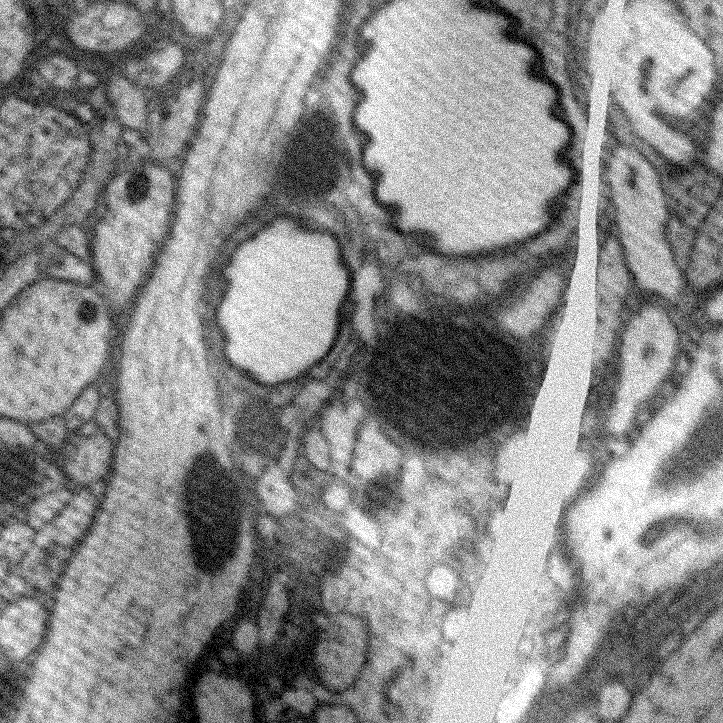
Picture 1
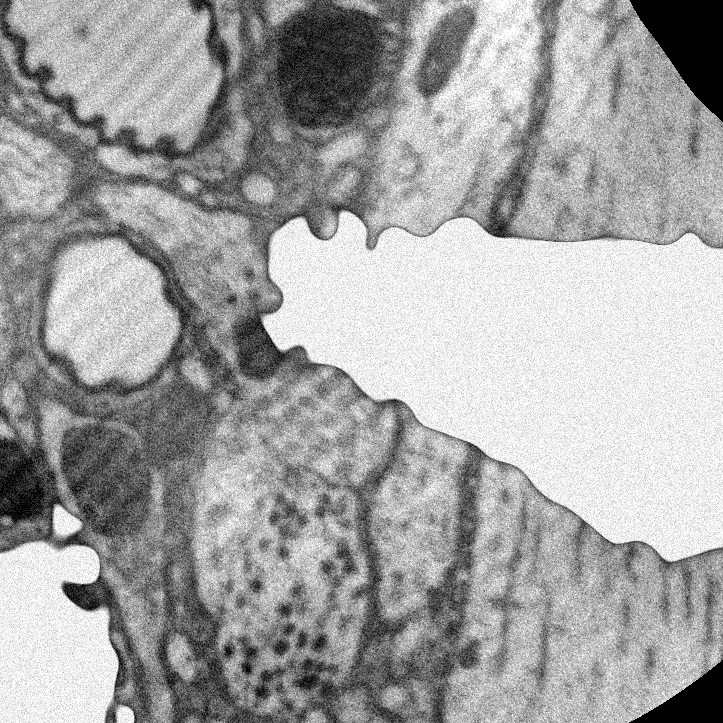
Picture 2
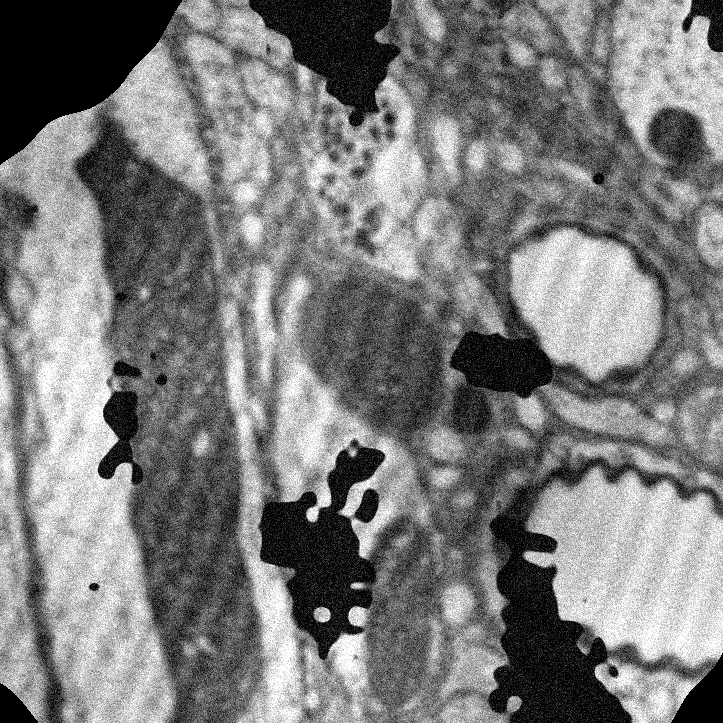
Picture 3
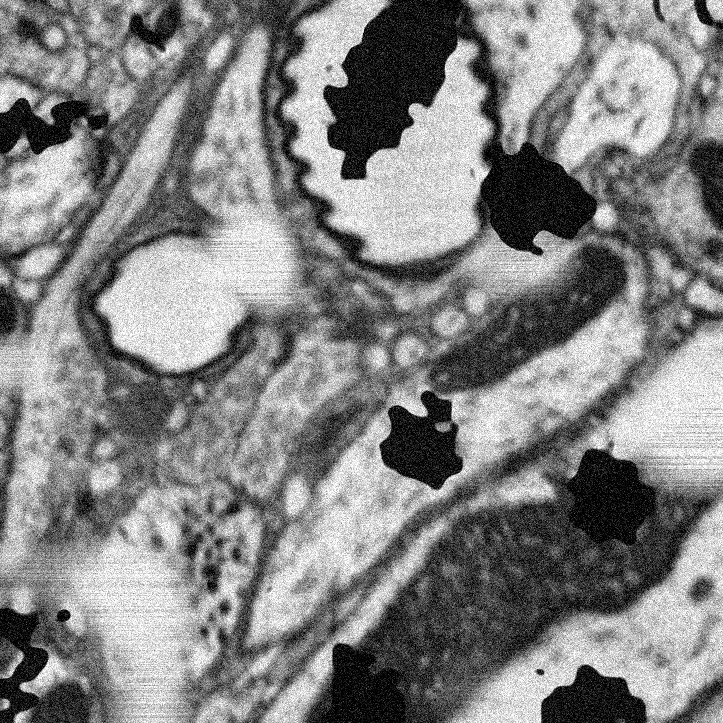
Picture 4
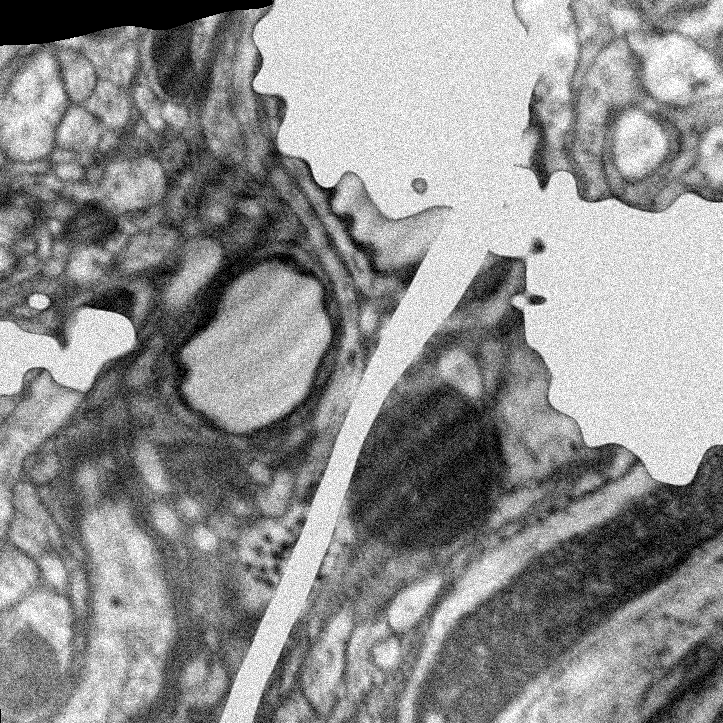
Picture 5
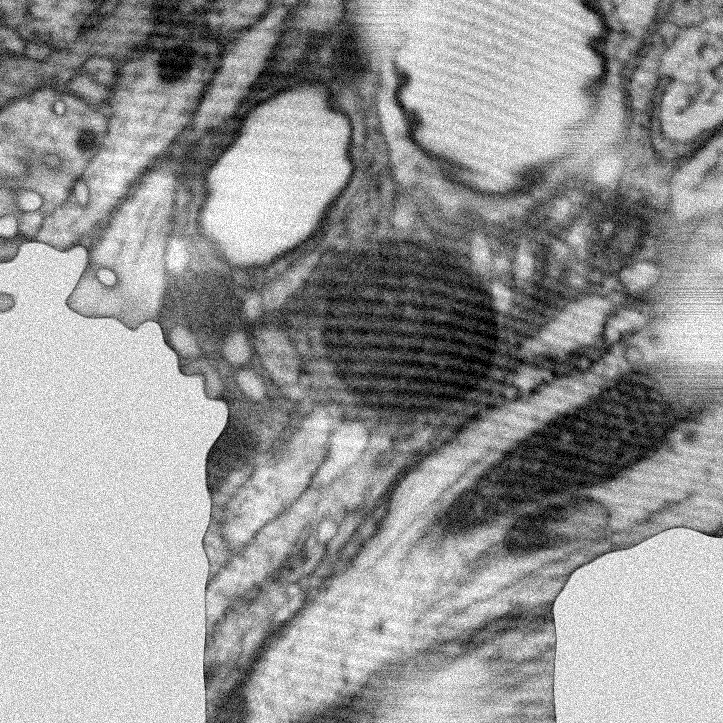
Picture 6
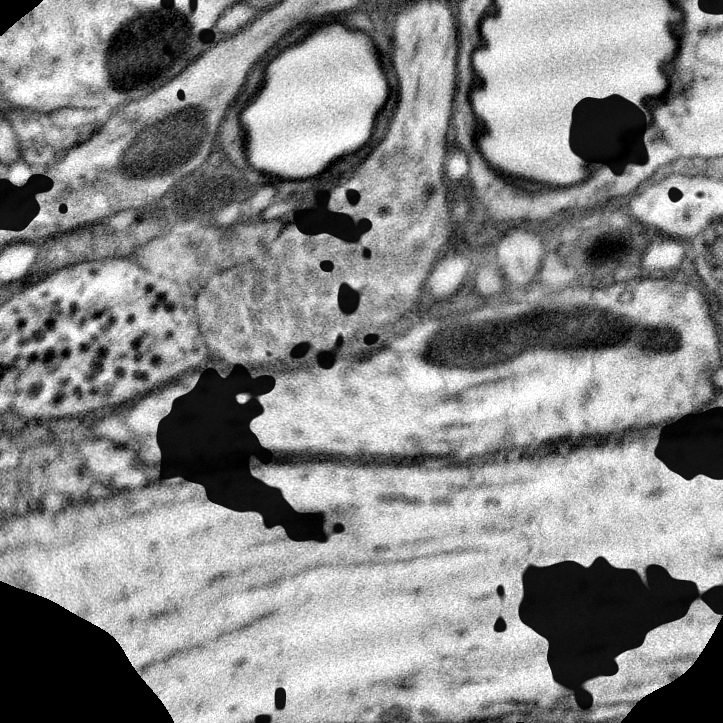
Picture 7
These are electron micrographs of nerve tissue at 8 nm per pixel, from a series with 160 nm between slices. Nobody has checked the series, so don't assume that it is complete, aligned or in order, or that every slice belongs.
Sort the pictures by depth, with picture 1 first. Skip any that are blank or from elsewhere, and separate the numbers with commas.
1, 6, 5, 3, 4, 7, 2

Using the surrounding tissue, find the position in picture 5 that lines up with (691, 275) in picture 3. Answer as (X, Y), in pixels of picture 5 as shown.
(175, 271)

